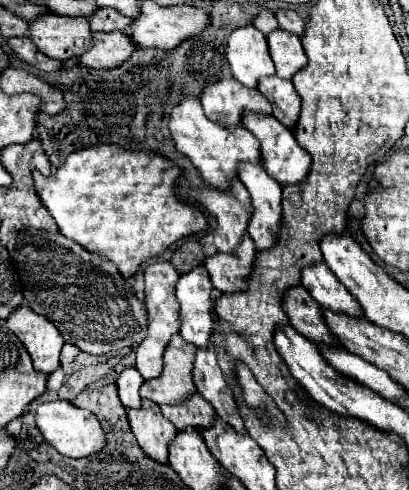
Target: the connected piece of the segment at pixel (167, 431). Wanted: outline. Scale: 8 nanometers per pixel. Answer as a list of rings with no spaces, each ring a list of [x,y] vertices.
[[[143,401],[143,409],[139,411],[127,409],[127,415],[133,435],[147,457],[165,465],[169,457],[169,443],[177,435],[175,425],[171,425],[171,421],[163,417],[159,405],[155,405],[153,401]]]

